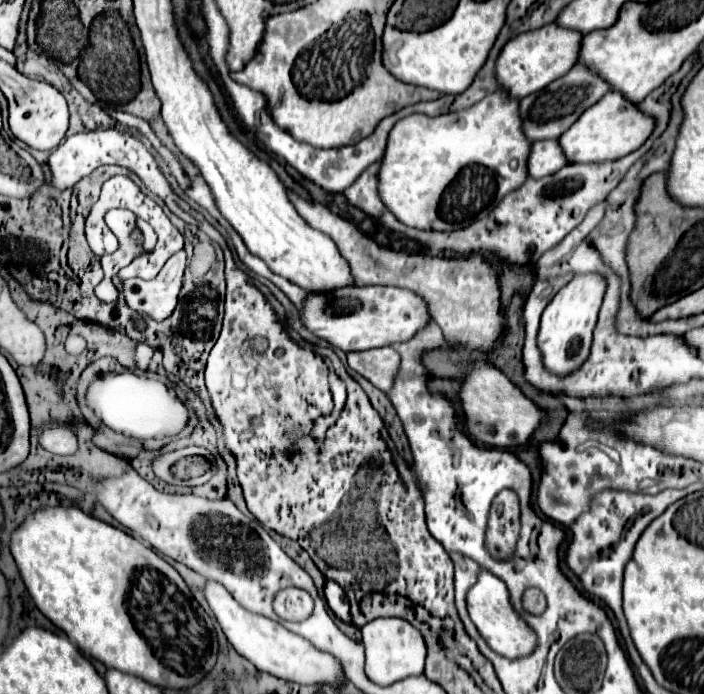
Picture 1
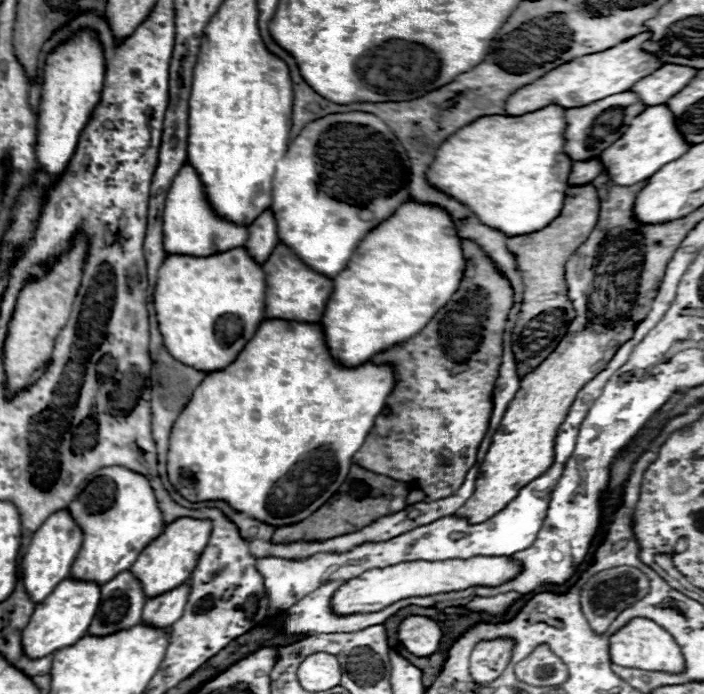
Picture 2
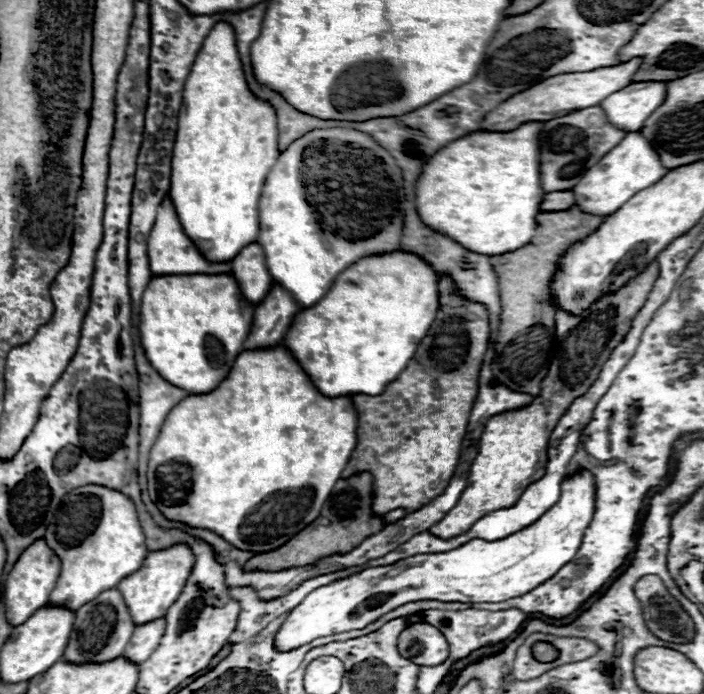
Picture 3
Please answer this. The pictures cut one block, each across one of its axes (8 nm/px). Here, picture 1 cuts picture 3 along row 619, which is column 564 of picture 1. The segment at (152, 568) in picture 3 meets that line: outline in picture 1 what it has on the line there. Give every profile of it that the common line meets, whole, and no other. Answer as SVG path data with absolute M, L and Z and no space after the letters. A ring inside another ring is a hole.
M608 92L600 102L590 106L560 138L558 144L566 156L568 162L610 162L618 160L634 150L638 150L646 138L652 134L654 120L650 116L644 116L638 106L628 104L620 92Z

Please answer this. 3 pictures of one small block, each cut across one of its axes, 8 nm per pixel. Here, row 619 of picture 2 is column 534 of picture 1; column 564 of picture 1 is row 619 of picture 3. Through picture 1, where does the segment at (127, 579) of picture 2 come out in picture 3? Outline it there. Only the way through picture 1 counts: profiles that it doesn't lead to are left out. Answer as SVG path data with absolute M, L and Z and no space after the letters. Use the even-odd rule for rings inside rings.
M116 588L112 592L102 592L96 600L92 600L92 604L84 604L84 608L76 610L74 628L70 632L70 640L66 644L66 652L62 658L72 664L110 662L122 656L126 644L130 642L132 632L134 624L124 600L120 598L120 592Z

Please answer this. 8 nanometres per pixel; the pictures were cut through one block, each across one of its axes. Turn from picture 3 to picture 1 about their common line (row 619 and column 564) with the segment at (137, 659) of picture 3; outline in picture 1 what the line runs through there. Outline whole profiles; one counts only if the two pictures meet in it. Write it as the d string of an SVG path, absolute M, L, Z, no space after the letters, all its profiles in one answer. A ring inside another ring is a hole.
M540 140L532 142L530 158L528 158L528 176L530 178L544 178L558 172L568 162L560 156L560 146L556 140Z

